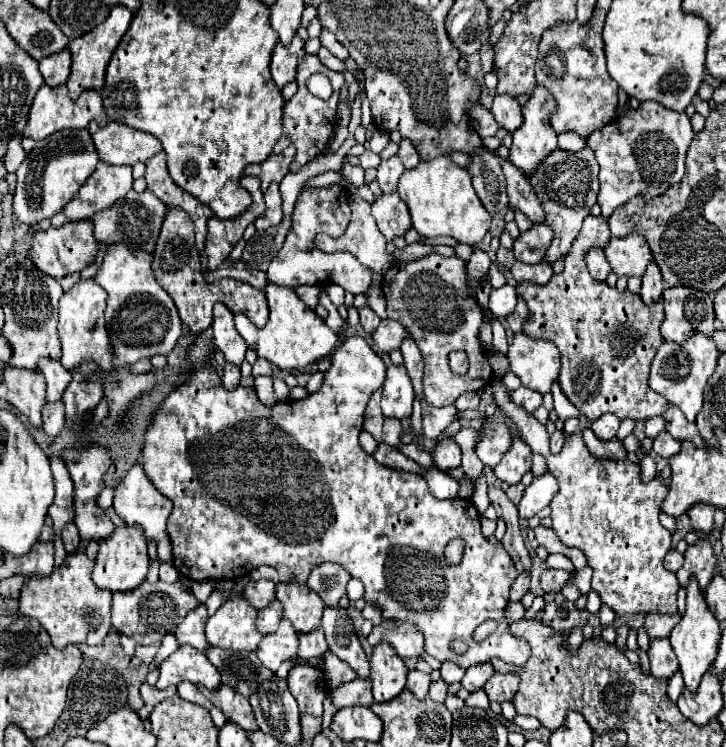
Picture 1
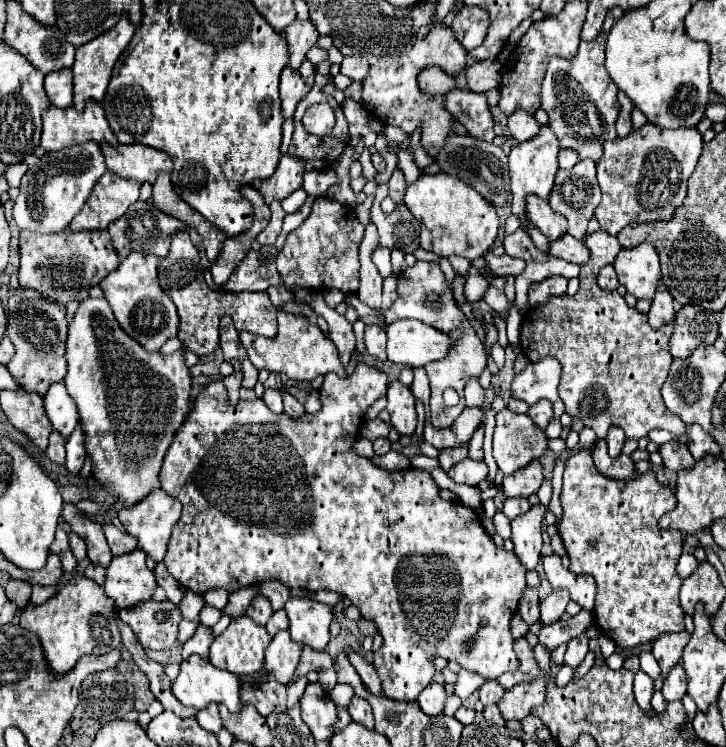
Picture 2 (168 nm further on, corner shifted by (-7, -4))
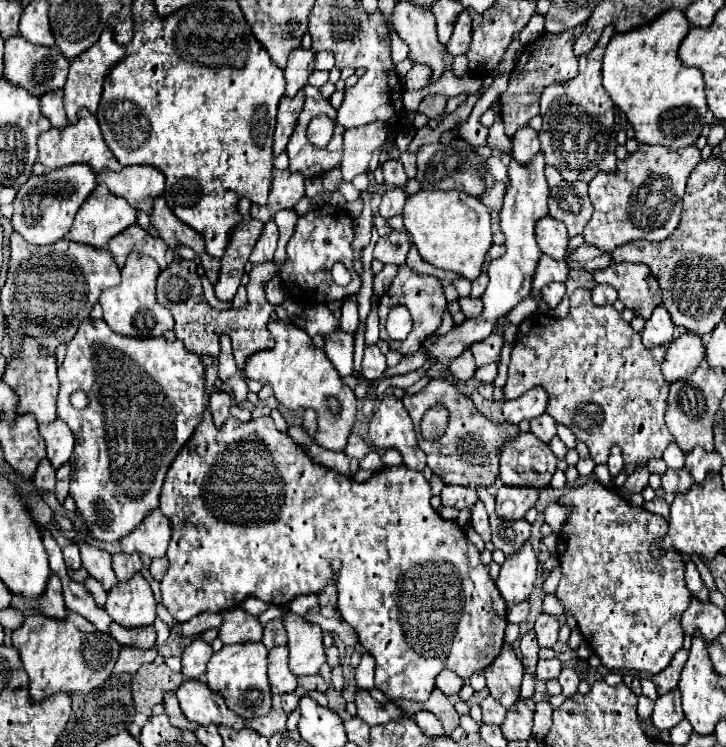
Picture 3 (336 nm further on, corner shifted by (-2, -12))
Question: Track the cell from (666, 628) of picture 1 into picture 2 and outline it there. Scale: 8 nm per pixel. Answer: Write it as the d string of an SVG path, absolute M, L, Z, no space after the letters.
M667 632L667 634L661 634L653 640L651 650L661 666L663 678L667 676L669 668L673 668L673 664L677 664L681 660L681 652L683 652L689 638L691 638L689 632Z

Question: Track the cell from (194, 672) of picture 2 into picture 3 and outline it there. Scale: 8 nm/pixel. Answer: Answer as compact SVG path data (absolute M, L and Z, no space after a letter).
M198 680L184 682L176 692L182 712L190 722L196 722L200 726L228 726L234 730L244 728L242 716L234 716L230 708L226 708L224 700L220 696L214 696L210 688Z

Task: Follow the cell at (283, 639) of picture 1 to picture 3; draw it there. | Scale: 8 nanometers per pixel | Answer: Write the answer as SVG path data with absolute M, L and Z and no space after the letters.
M278 646L268 652L268 680L274 694L294 692L296 676L288 668L288 648Z

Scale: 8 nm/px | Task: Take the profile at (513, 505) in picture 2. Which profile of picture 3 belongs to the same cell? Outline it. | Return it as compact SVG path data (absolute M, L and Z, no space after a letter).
M490 516L492 544L508 556L514 556L530 538L530 524L526 520L502 520L500 516Z

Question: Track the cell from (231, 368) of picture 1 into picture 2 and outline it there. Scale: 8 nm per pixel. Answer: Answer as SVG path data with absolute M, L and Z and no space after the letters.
M233 372L231 376L223 378L223 384L225 384L225 388L227 388L229 404L237 404L237 400L239 400L239 390L241 390L241 372Z

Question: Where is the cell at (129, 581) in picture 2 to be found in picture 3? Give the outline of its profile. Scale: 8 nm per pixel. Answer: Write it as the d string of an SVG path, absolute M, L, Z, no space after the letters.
M142 574L134 576L130 584L116 584L108 592L106 612L116 624L126 628L142 628L154 624L156 600L150 584L142 578Z

